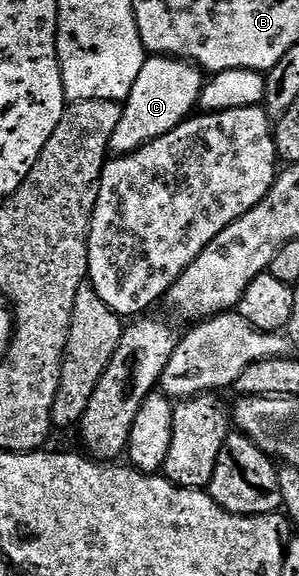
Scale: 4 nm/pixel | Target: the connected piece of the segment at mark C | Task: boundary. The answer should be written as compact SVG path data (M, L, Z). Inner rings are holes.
M148 55L141 66L141 74L137 74L137 82L133 82L133 90L129 90L127 99L123 104L121 123L117 130L113 130L110 151L115 156L128 156L130 152L136 152L141 146L148 144L150 140L161 138L169 134L178 124L182 124L199 108L199 99L205 83L205 76L190 60L178 60L176 56Z

